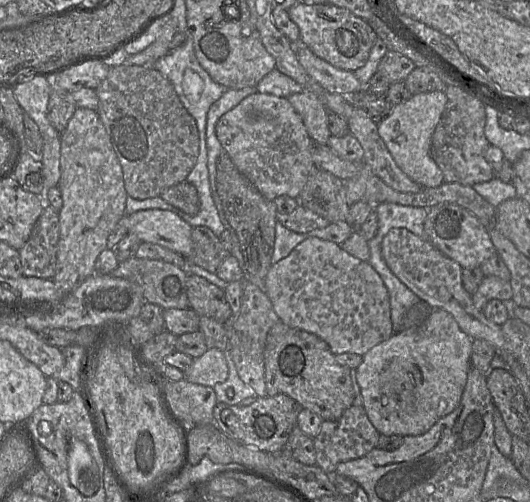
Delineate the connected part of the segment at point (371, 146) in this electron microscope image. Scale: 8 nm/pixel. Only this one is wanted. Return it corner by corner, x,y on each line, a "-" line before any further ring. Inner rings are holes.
353,108
350,117
347,118
349,132
358,140
363,148
363,164
374,175
379,177
386,185
401,193
418,193
423,188
410,179
396,164
383,139
378,134
377,123
368,114
358,108

